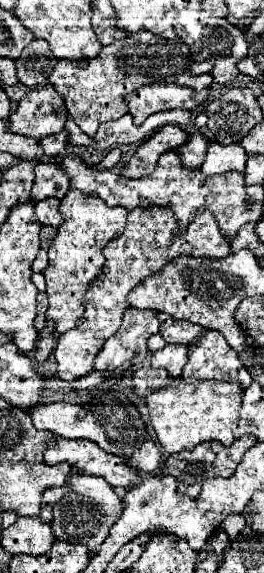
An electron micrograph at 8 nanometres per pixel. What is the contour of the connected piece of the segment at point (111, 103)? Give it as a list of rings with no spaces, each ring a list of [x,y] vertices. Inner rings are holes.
[[[136,32],[128,38],[108,44],[100,50],[100,54],[92,60],[72,62],[72,60],[58,60],[48,82],[56,88],[56,92],[64,98],[70,118],[78,124],[78,128],[88,134],[90,138],[96,134],[98,126],[104,122],[112,122],[122,118],[128,112],[124,104],[124,96],[134,92],[136,88],[150,86],[150,84],[178,84],[186,88],[210,88],[212,76],[192,76],[190,66],[194,58],[186,46],[178,46],[174,42],[162,40],[152,32]]]

